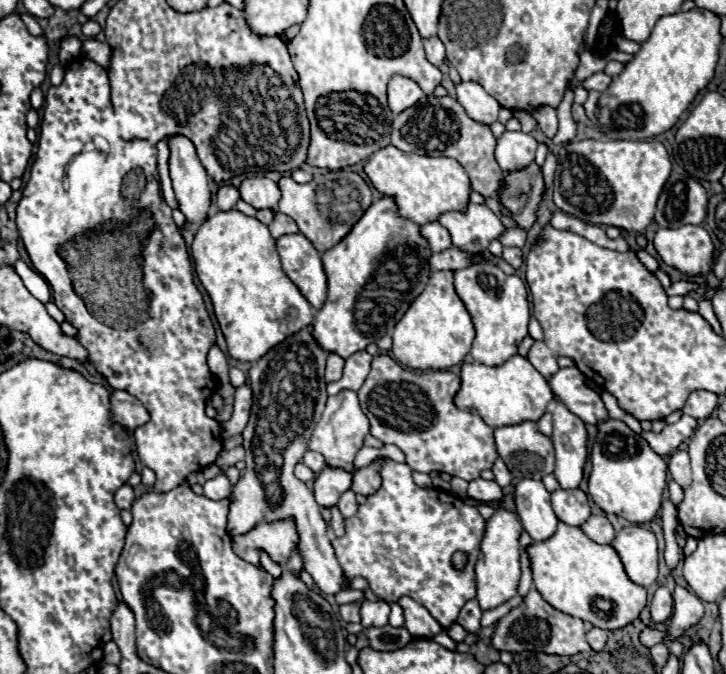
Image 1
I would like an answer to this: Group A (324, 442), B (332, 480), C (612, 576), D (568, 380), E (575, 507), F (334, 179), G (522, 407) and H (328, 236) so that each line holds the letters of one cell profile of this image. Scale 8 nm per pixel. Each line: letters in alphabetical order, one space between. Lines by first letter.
A
B
C
D
E
F H
G

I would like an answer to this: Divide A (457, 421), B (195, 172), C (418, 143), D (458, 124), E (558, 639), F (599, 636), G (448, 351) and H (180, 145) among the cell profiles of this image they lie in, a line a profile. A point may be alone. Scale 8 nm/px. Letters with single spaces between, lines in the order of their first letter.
A
B H
C D
E
F
G

